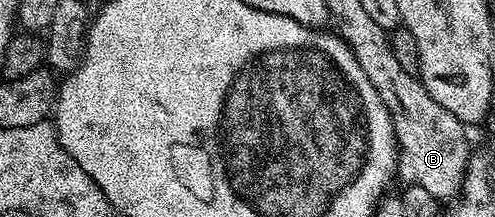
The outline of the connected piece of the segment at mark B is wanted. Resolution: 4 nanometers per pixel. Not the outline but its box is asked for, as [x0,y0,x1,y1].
[337,24,473,200]

